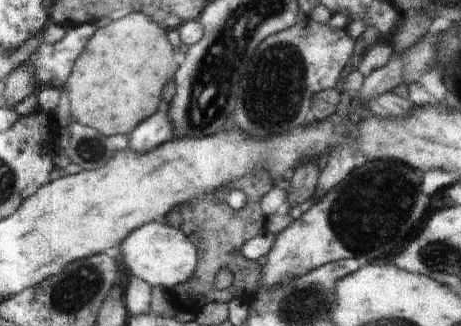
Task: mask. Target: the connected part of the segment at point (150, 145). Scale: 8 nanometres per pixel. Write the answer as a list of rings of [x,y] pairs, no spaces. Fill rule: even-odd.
[[[158,110],[131,131],[128,148],[138,152],[149,152],[174,137],[173,124],[171,124],[167,112]]]

